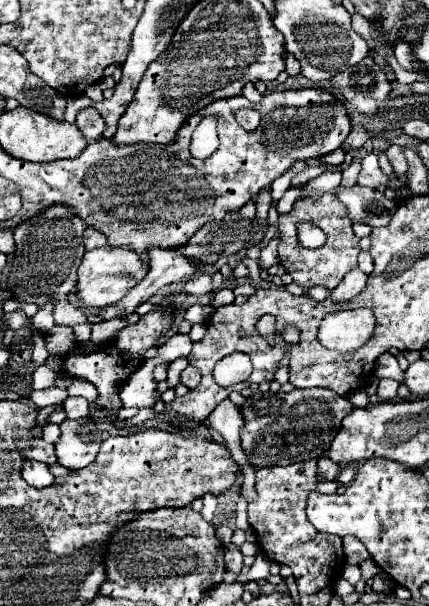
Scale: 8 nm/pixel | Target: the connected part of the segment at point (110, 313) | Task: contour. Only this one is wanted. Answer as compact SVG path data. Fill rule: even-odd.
M149 246L147 250L149 250L149 264L151 264L147 278L141 284L137 284L135 288L131 288L129 294L121 302L97 310L105 320L117 318L123 310L127 314L135 312L135 308L139 304L143 304L147 298L151 298L163 286L179 282L203 268L197 262L193 262L191 258L179 254L177 250L163 250L159 246Z

